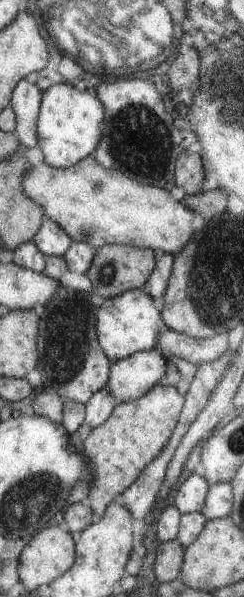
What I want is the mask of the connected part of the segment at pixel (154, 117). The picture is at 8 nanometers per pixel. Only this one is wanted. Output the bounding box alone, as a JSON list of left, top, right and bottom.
[89,74,196,191]

